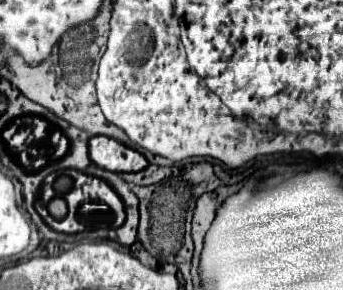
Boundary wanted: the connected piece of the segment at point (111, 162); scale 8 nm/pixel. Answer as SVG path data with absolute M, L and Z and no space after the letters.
M104 135L90 139L90 159L98 167L112 173L136 173L148 167L148 161L142 153Z

